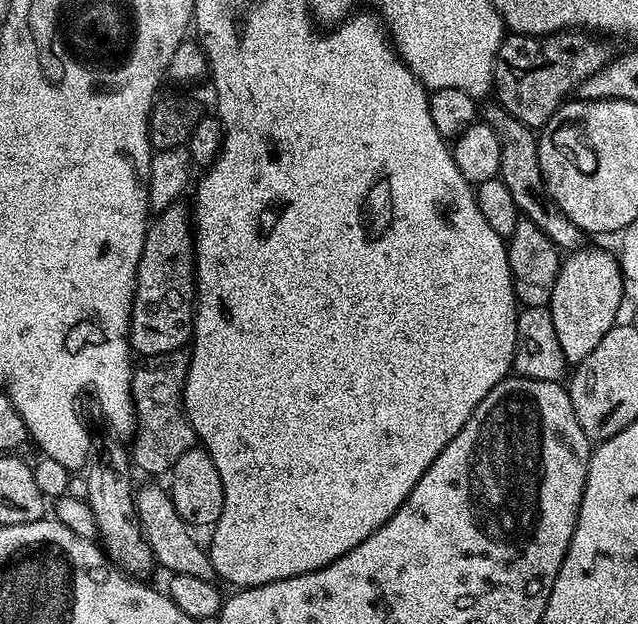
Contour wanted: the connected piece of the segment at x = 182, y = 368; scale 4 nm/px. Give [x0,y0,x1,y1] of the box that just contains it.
[132,349,195,474]

